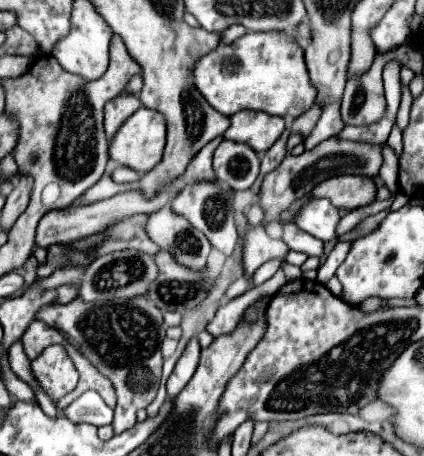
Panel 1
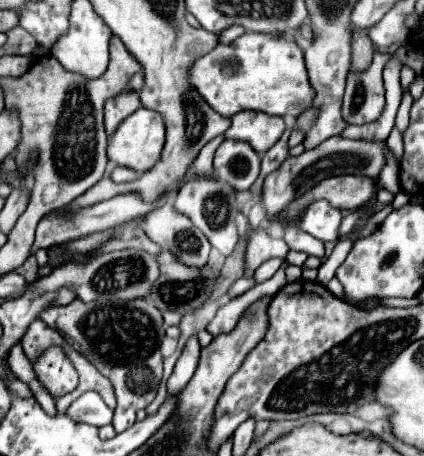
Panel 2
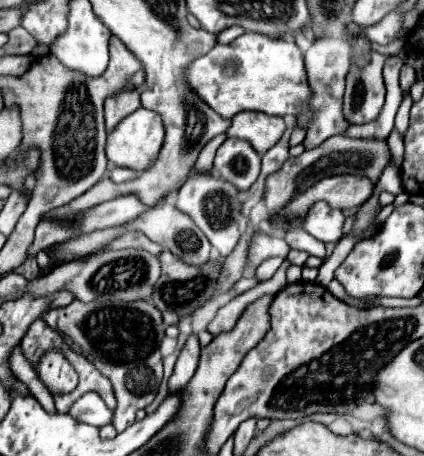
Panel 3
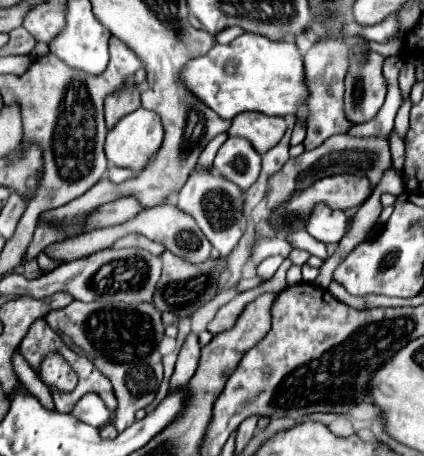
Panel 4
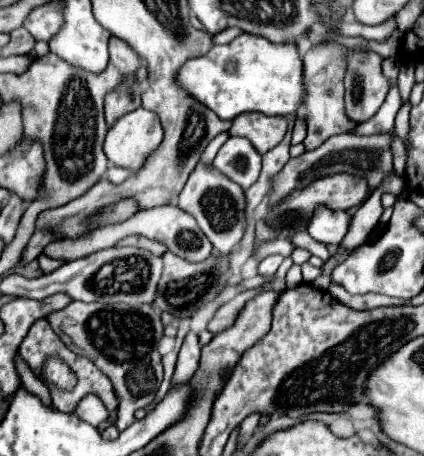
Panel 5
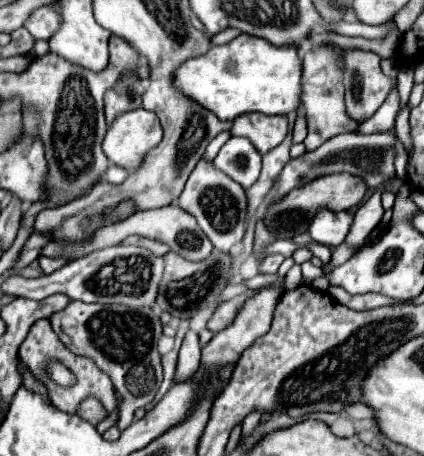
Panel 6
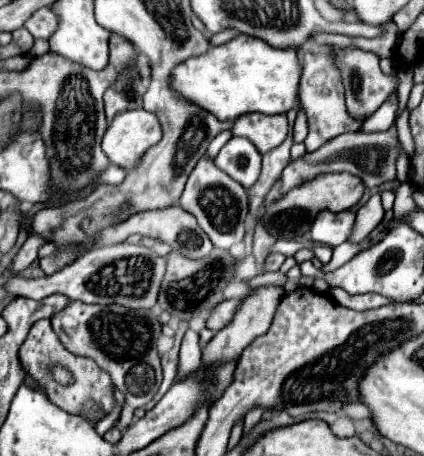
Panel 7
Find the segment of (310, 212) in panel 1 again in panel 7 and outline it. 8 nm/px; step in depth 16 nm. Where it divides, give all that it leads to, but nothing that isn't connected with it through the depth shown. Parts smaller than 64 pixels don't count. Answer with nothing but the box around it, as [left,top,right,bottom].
[310,210,354,246]

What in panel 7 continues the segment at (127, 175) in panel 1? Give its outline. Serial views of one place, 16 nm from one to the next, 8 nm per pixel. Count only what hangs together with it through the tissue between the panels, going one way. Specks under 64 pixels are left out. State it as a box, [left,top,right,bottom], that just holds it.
[100,166,126,184]

